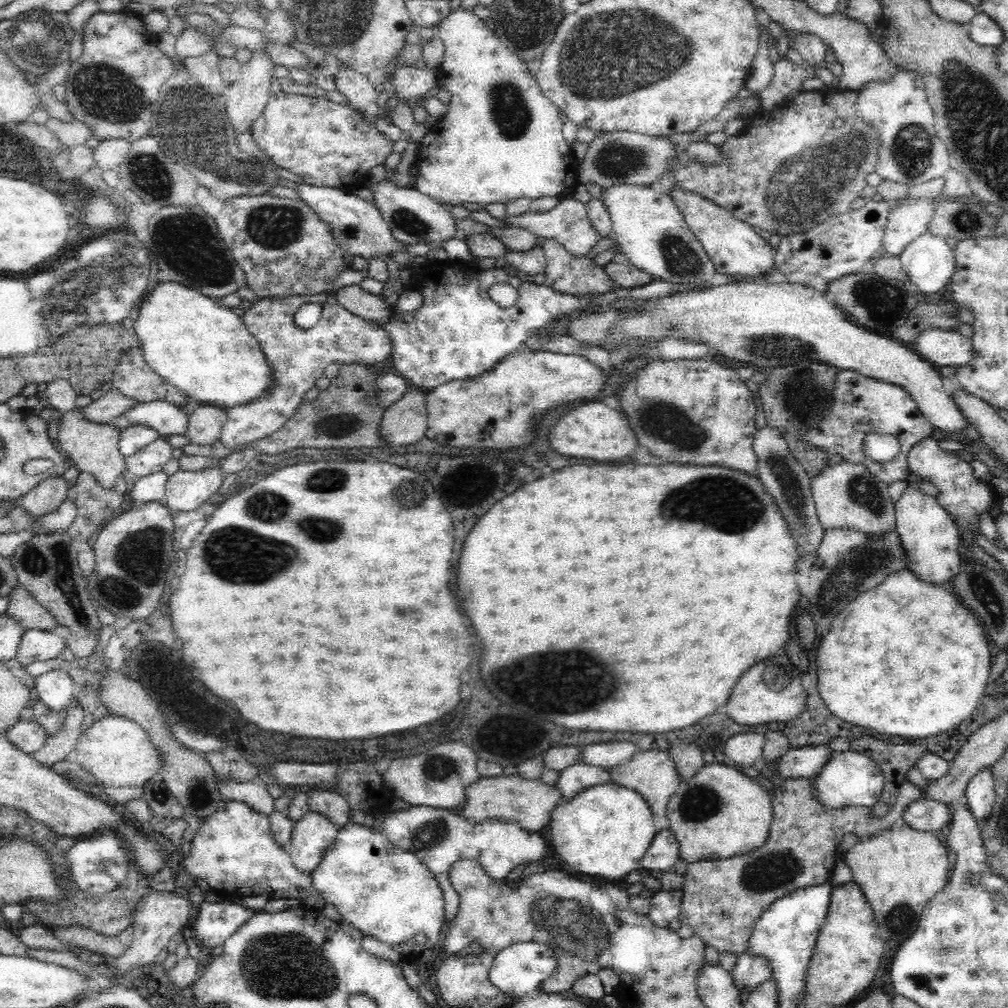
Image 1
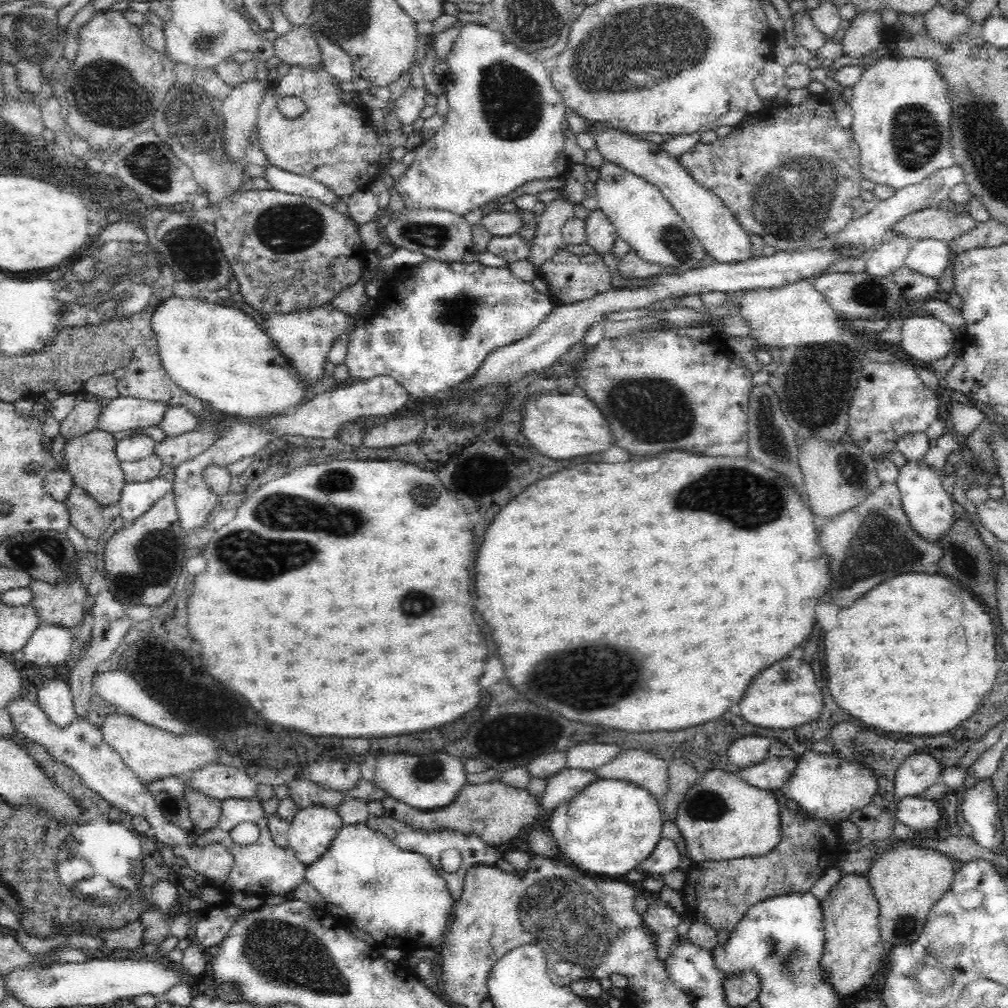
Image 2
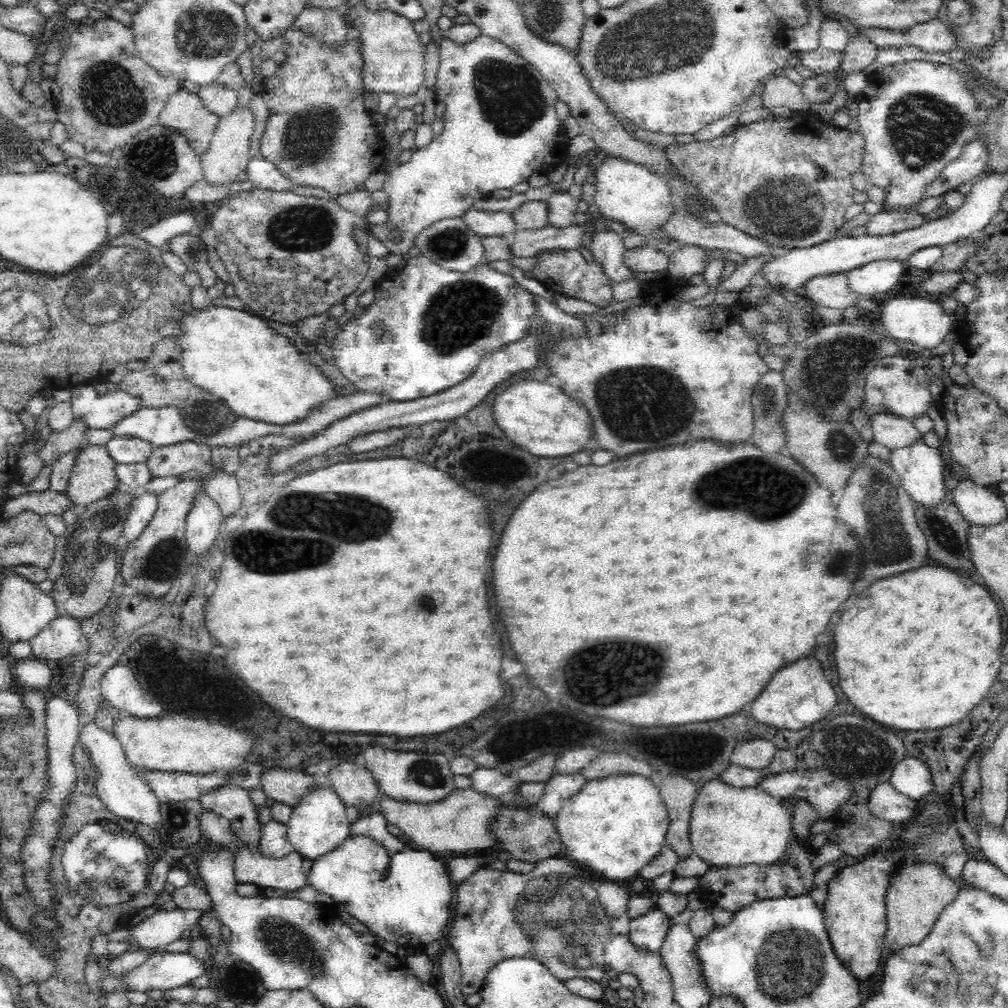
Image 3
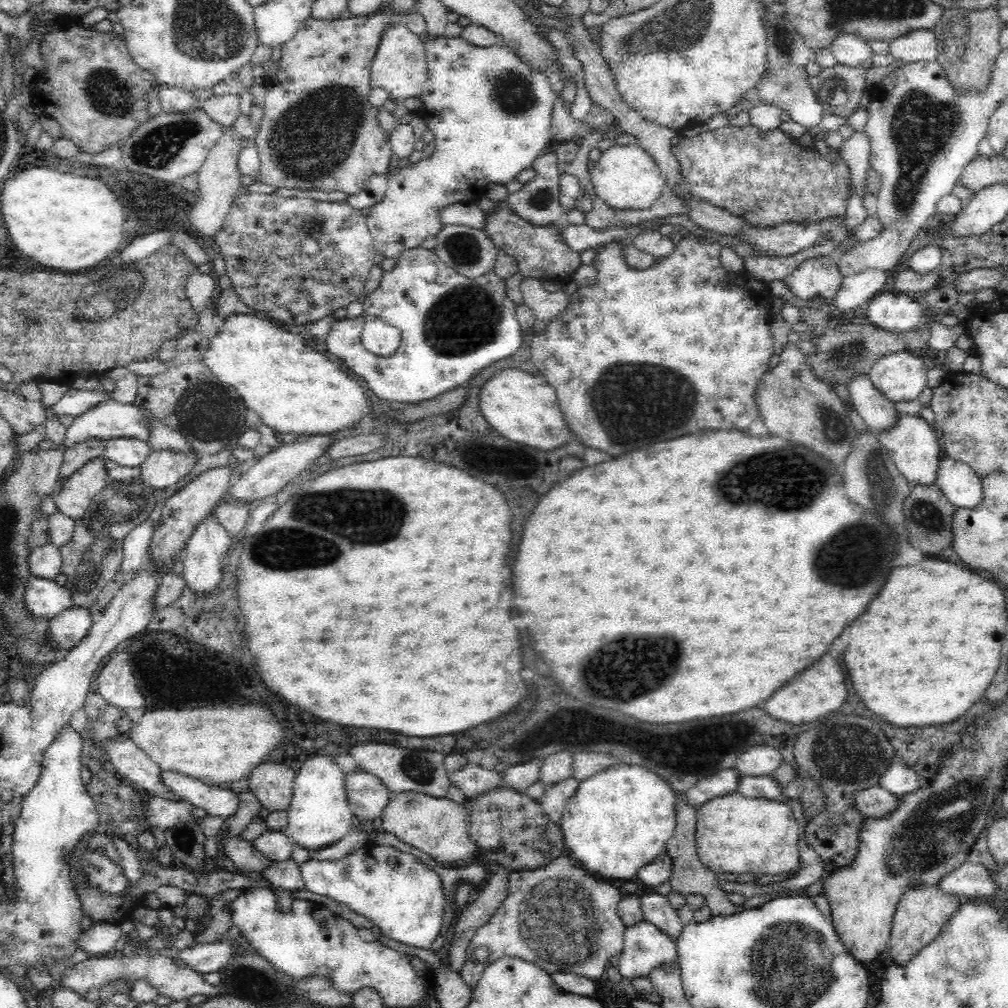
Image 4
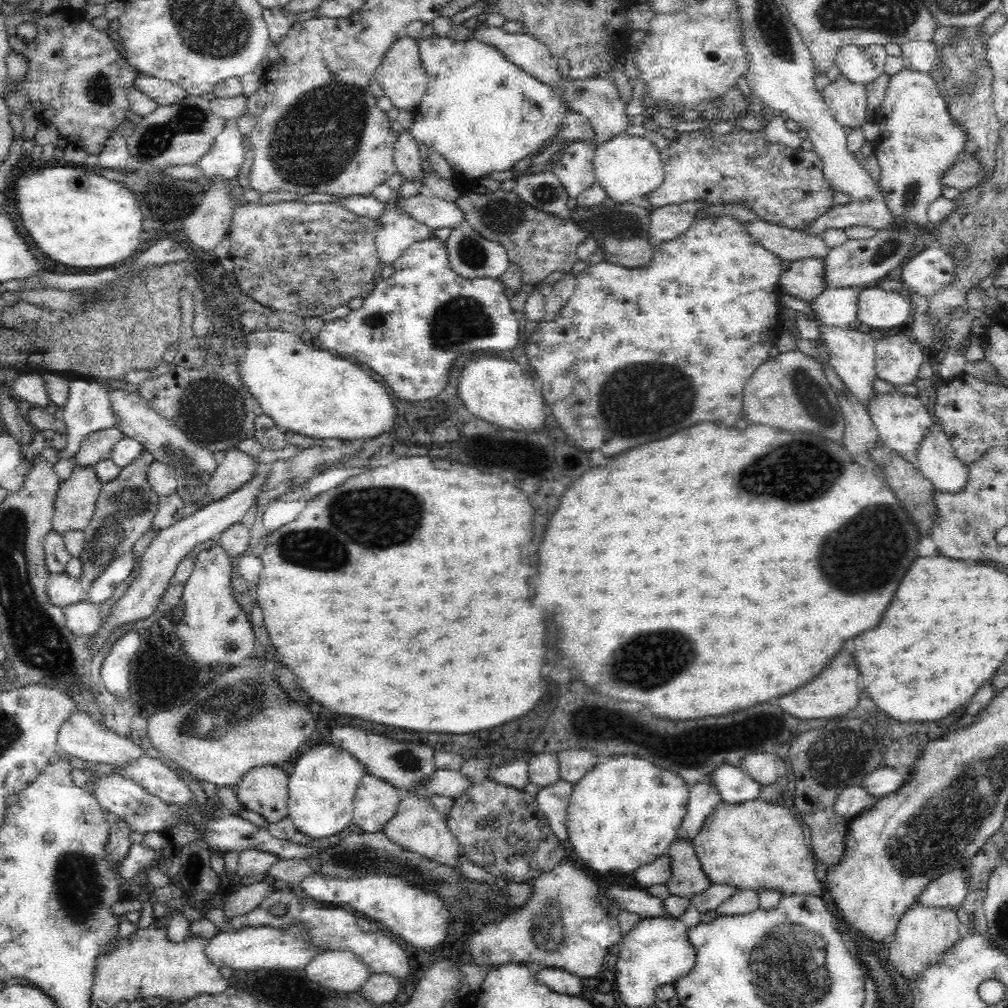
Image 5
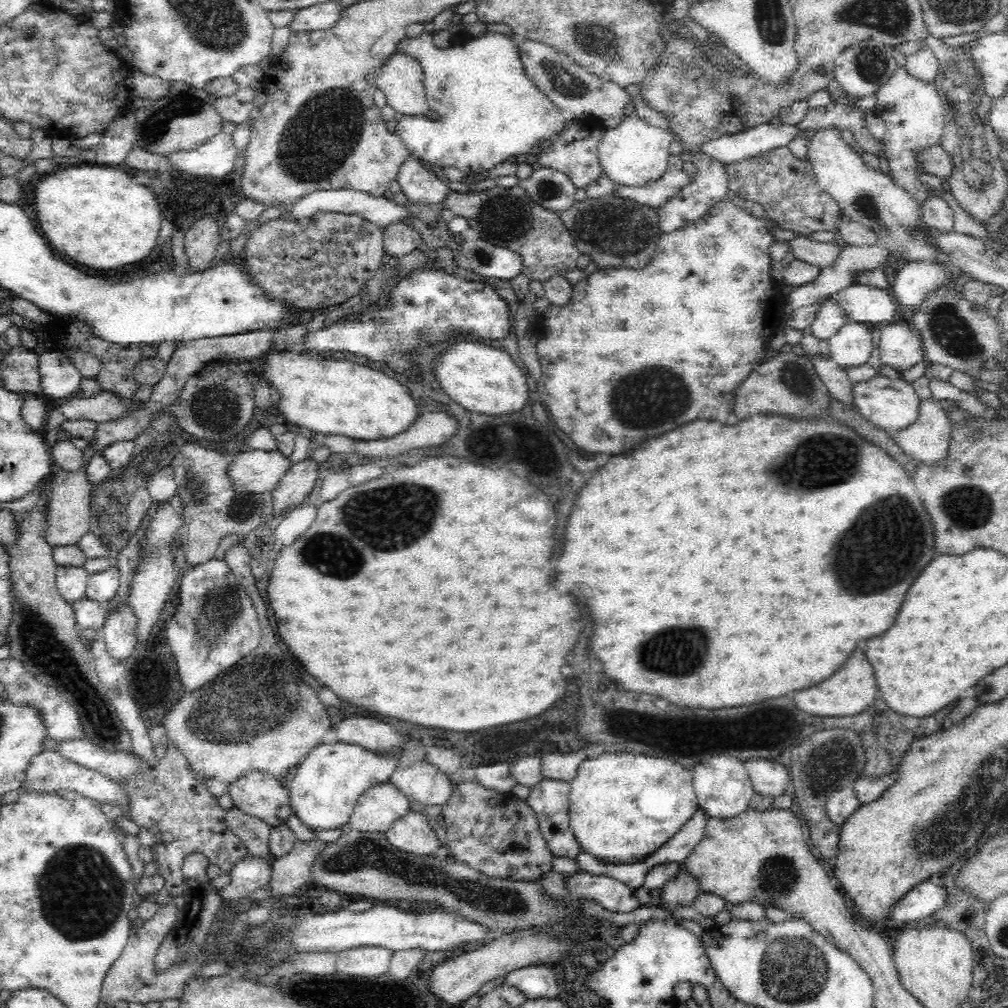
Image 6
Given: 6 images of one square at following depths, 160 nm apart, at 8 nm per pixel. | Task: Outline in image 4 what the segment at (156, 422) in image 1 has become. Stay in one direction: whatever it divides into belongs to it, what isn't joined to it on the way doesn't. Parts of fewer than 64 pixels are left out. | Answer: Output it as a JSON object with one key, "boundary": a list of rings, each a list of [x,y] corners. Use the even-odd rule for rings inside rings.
{"boundary":[[[66,385],[60,400],[53,406],[58,416],[78,416],[84,410],[96,406],[100,400],[106,400],[109,394],[92,390],[82,390]]]}

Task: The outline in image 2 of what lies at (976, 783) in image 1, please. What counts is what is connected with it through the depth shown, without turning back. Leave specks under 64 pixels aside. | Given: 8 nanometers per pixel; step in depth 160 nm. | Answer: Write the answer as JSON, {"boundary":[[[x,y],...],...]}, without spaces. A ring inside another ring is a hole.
{"boundary":[[[988,778],[978,782],[976,786],[964,790],[964,793],[962,825],[980,847],[1000,855],[1001,844],[1005,841],[992,780]]]}

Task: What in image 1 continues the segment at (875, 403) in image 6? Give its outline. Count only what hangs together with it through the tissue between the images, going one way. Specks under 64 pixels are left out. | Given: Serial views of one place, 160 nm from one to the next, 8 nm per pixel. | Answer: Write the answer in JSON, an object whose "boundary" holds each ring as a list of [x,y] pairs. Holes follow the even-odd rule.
{"boundary":[[[913,478],[907,480],[907,487],[895,501],[895,526],[900,535],[901,548],[905,550],[906,565],[922,581],[934,584],[948,582],[960,572],[961,558],[957,549],[960,531],[951,514],[944,510],[935,496],[913,487]]]}

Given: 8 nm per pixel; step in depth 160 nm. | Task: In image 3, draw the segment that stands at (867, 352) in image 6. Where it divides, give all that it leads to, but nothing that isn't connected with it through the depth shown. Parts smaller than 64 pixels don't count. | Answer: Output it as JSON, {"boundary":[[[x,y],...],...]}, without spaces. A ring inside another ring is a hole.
{"boundary":[[[875,413],[870,418],[873,440],[889,450],[904,449],[920,439],[921,433],[907,418],[892,413]]]}

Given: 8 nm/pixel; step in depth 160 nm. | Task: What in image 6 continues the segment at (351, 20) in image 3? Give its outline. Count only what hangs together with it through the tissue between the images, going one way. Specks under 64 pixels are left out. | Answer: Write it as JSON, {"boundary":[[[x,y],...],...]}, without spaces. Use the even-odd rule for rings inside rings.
{"boundary":[[[395,52],[380,66],[376,78],[377,87],[385,93],[388,106],[392,106],[396,112],[406,116],[426,113],[427,99],[424,82],[422,65],[415,58],[399,52]]]}

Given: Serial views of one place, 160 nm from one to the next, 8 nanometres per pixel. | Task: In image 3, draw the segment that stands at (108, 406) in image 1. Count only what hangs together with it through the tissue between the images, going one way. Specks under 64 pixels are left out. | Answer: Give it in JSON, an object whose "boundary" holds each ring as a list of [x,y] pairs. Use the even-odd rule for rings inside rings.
{"boundary":[[[76,419],[67,430],[52,433],[46,439],[46,443],[38,450],[40,458],[44,461],[44,466],[53,464],[64,454],[79,448],[89,446],[84,438],[87,424]]]}

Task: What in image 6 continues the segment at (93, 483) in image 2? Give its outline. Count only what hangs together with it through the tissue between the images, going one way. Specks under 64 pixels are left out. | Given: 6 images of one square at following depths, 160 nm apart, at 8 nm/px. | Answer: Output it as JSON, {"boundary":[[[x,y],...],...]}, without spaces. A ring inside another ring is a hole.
{"boundary":[[[84,467],[68,473],[64,469],[54,468],[50,479],[50,489],[46,494],[47,525],[44,538],[52,548],[74,546],[90,532],[91,527],[91,482],[88,482]]]}

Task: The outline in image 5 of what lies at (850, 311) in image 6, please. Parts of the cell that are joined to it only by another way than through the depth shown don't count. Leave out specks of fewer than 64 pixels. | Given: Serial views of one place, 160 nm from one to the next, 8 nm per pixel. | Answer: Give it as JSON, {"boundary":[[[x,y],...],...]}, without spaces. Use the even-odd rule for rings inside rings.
{"boundary":[[[873,285],[860,288],[856,313],[862,326],[897,331],[900,324],[906,324],[910,318],[910,300],[904,300],[905,296]]]}

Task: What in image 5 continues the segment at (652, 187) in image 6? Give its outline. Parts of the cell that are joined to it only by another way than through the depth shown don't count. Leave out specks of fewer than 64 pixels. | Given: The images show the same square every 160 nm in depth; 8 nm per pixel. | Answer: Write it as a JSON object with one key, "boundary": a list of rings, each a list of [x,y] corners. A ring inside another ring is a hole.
{"boundary":[[[736,127],[731,134],[715,139],[705,138],[702,131],[682,133],[672,140],[666,150],[661,150],[660,154],[665,170],[664,180],[642,200],[646,206],[652,208],[690,201],[705,201],[714,205],[744,202],[763,221],[802,231],[833,207],[831,183],[823,177],[823,163],[820,162],[819,155],[800,147],[766,143],[758,132],[751,133]]]}

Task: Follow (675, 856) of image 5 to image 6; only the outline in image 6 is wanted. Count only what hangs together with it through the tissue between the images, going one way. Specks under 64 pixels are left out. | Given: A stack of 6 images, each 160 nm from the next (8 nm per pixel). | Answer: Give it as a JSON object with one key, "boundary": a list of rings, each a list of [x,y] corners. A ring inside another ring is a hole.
{"boundary":[[[684,864],[679,866],[679,873],[666,882],[661,890],[660,908],[674,911],[675,914],[688,906],[694,906],[694,900],[699,893],[698,881],[690,873],[686,873]]]}

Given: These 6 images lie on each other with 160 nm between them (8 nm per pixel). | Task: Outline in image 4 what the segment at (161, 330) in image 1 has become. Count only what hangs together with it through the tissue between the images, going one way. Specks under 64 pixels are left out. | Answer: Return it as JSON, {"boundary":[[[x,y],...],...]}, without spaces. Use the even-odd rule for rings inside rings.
{"boundary":[[[236,314],[227,318],[224,330],[209,340],[202,362],[215,379],[233,388],[242,397],[244,404],[262,418],[265,426],[280,433],[328,436],[358,426],[364,416],[375,418],[374,403],[371,403],[359,379],[352,378],[340,364],[329,360],[324,353],[312,349],[300,335],[283,331],[269,321],[258,320],[254,315]]]}

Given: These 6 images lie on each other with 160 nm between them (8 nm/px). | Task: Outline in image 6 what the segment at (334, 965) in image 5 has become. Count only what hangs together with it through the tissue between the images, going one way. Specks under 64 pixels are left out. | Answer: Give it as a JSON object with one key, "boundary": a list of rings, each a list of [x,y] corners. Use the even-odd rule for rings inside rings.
{"boundary":[[[358,946],[337,954],[335,968],[338,973],[352,977],[375,977],[389,969],[394,951],[380,946]]]}

